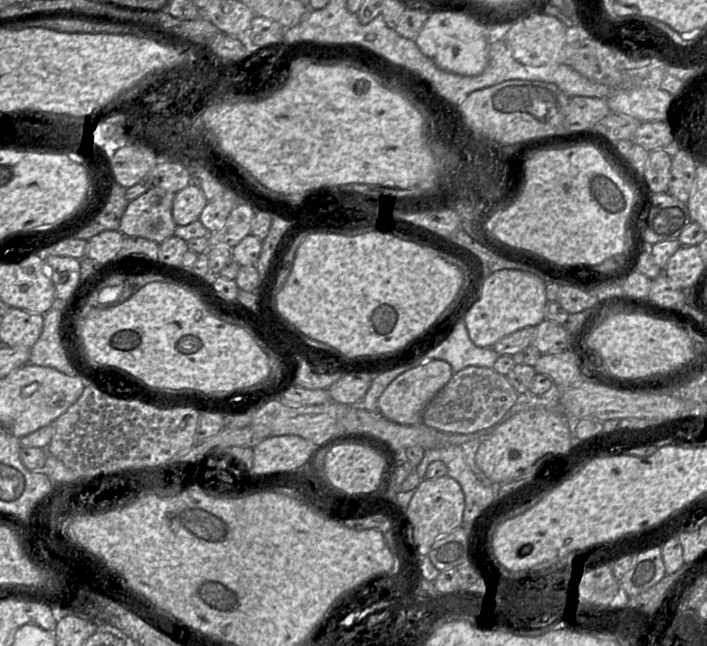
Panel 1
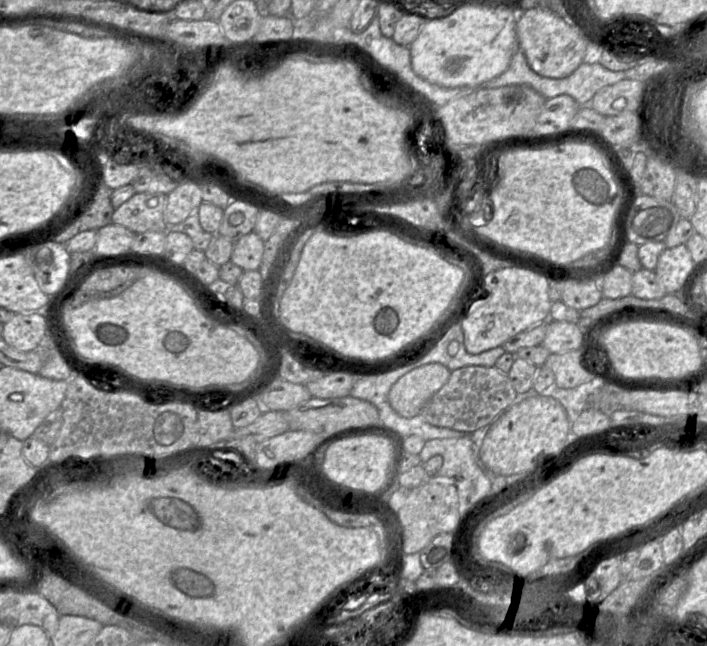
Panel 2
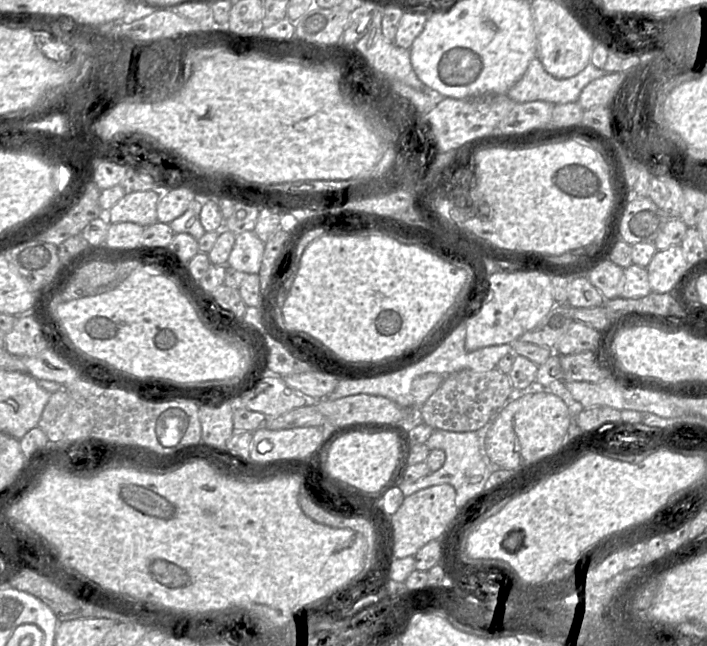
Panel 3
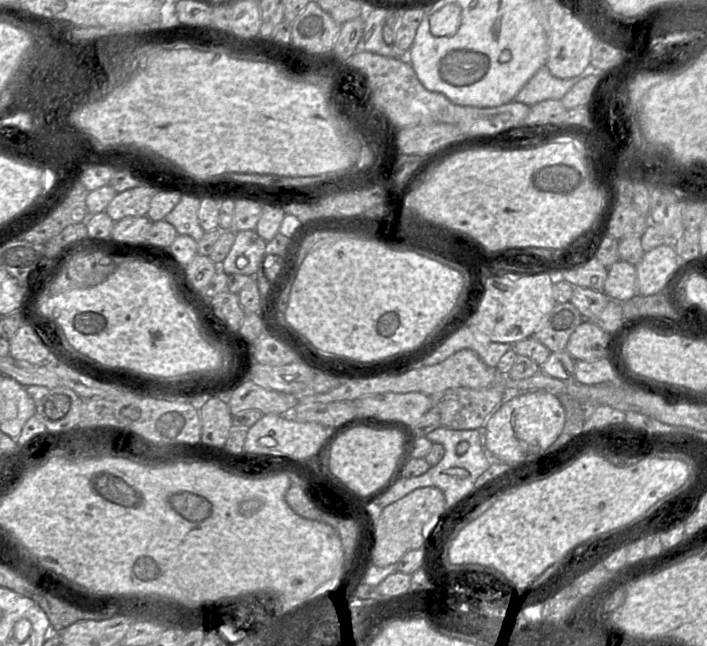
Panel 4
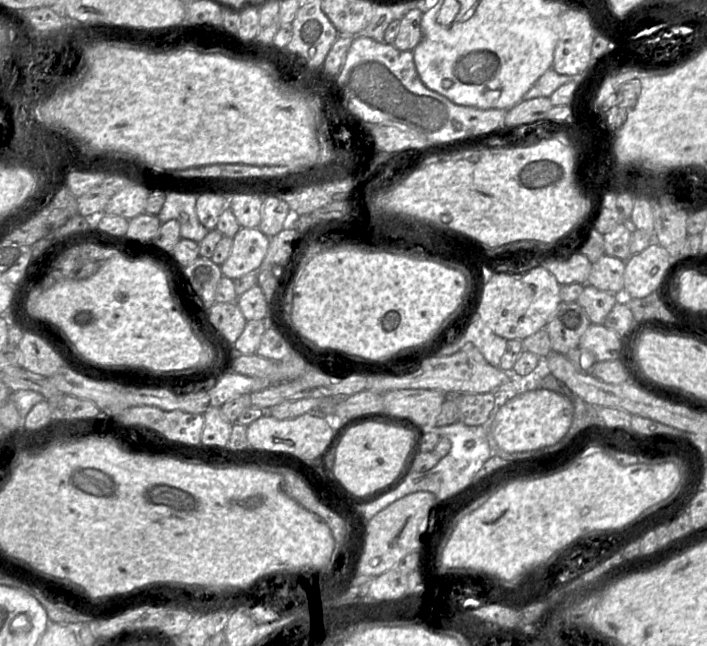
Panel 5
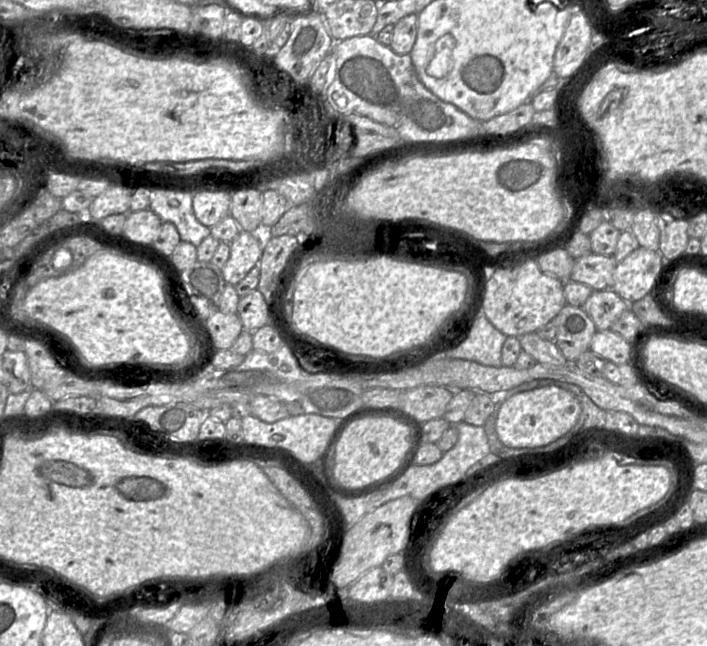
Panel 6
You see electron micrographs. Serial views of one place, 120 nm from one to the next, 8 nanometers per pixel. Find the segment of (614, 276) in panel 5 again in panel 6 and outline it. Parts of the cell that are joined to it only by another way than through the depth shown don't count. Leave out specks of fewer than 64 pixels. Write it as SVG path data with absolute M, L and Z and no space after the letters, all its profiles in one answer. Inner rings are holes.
M595 253L574 259L570 281L589 286L593 291L612 288L612 274L617 263L613 256Z

